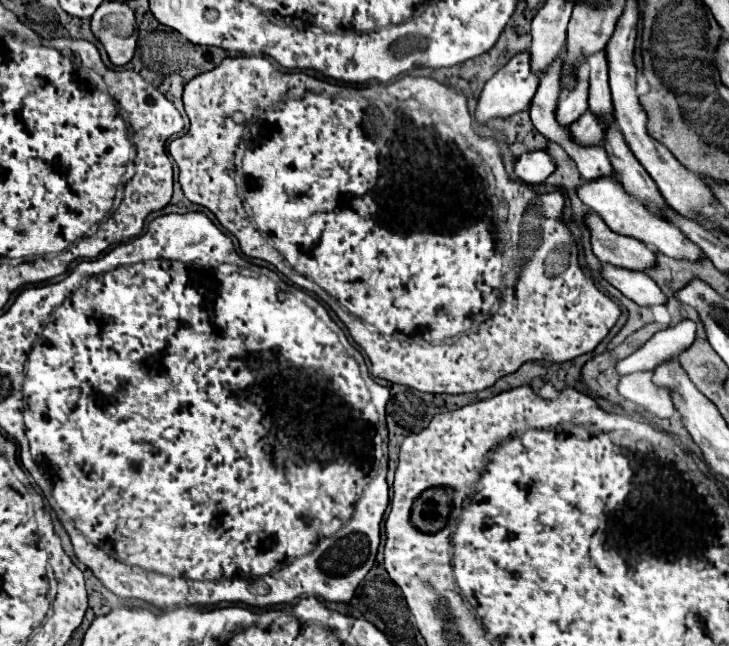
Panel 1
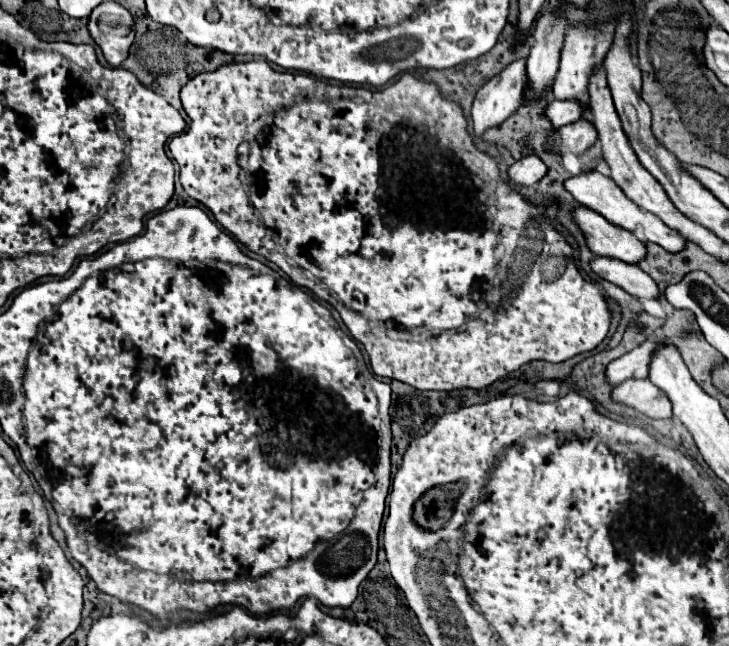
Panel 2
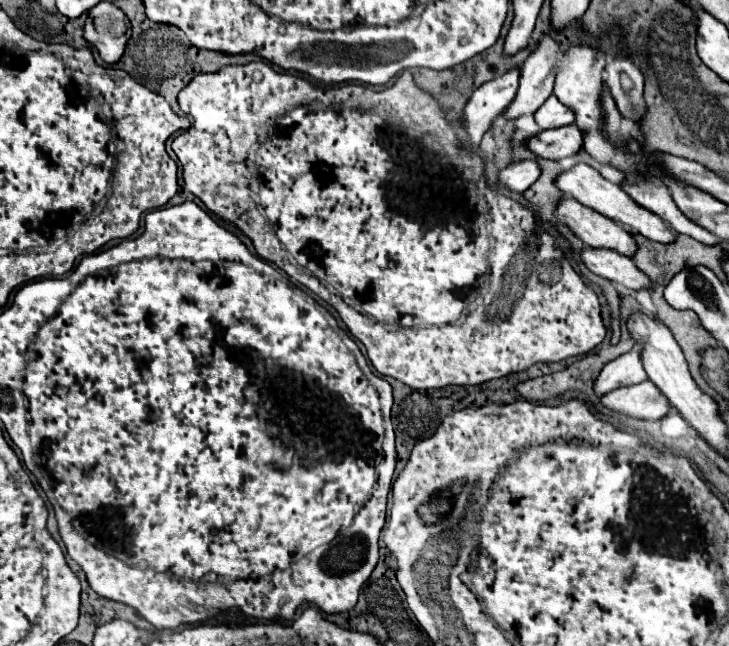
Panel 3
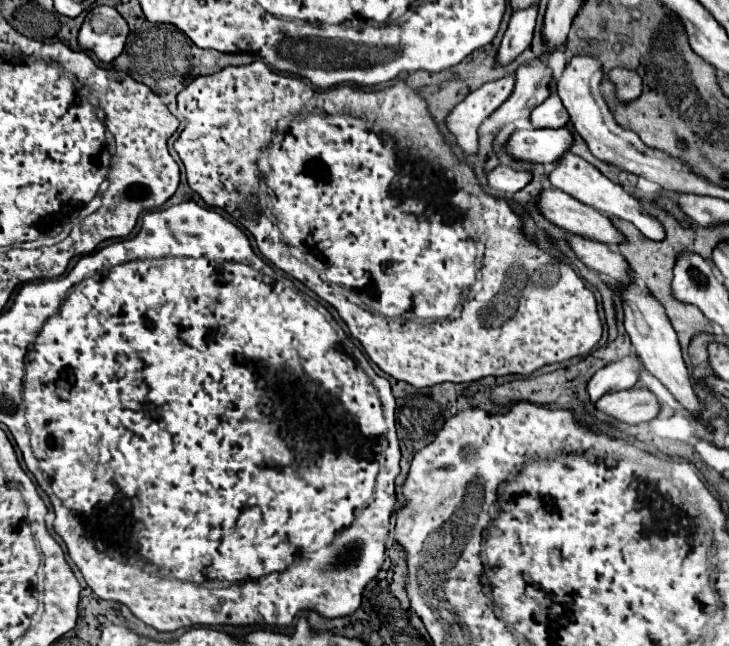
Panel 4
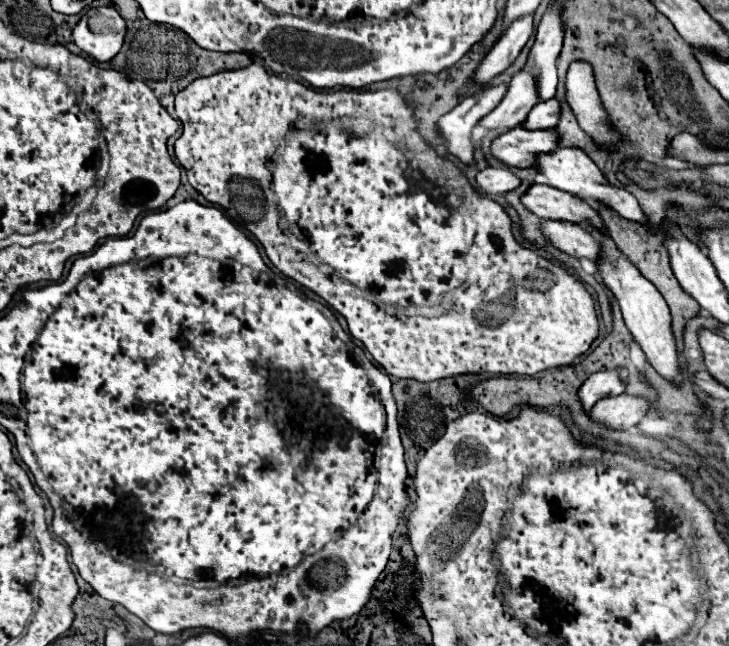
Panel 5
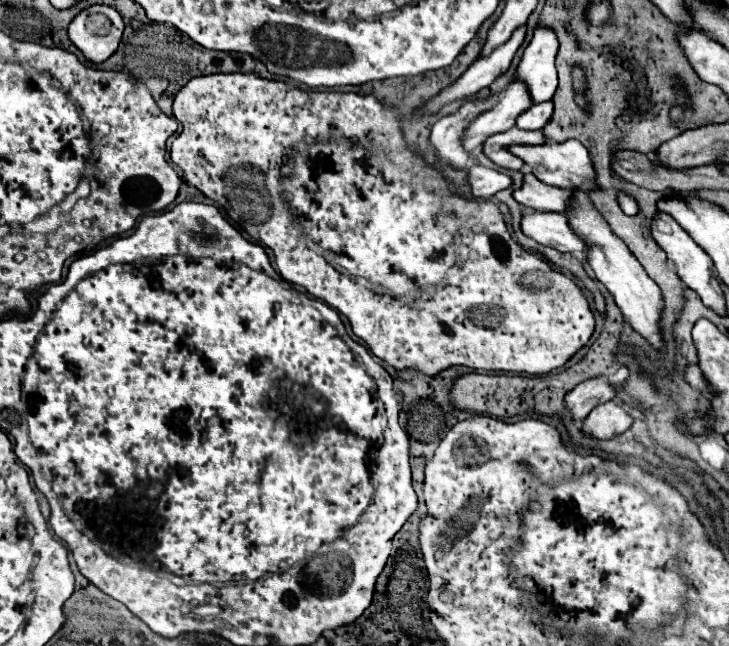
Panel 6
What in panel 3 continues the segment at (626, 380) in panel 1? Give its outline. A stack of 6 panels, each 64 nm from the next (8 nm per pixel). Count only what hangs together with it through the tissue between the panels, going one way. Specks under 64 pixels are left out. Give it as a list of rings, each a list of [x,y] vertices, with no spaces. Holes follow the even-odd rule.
[[[650,380],[616,388],[604,394],[600,400],[606,408],[638,420],[660,420],[668,412],[668,400]]]

